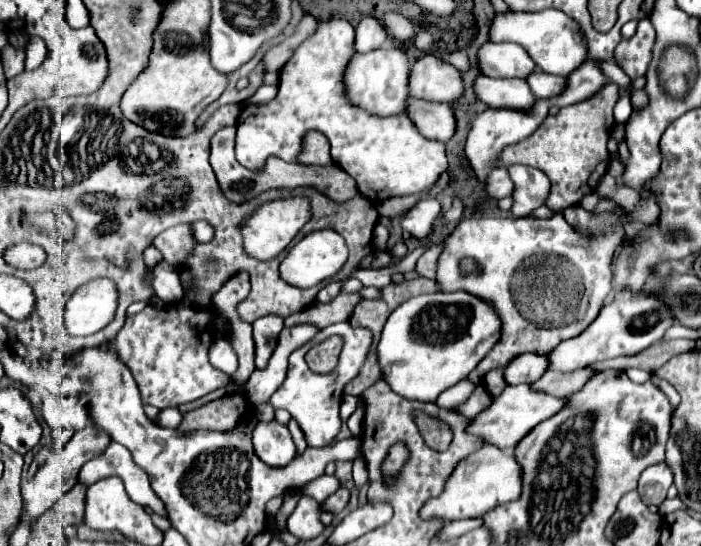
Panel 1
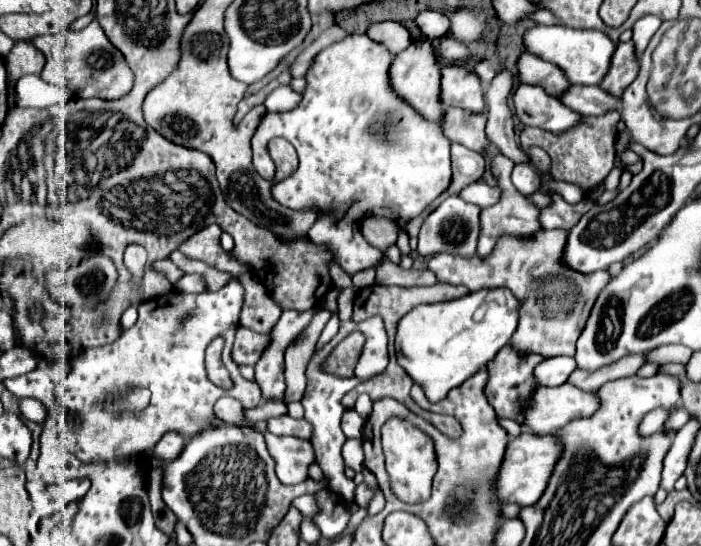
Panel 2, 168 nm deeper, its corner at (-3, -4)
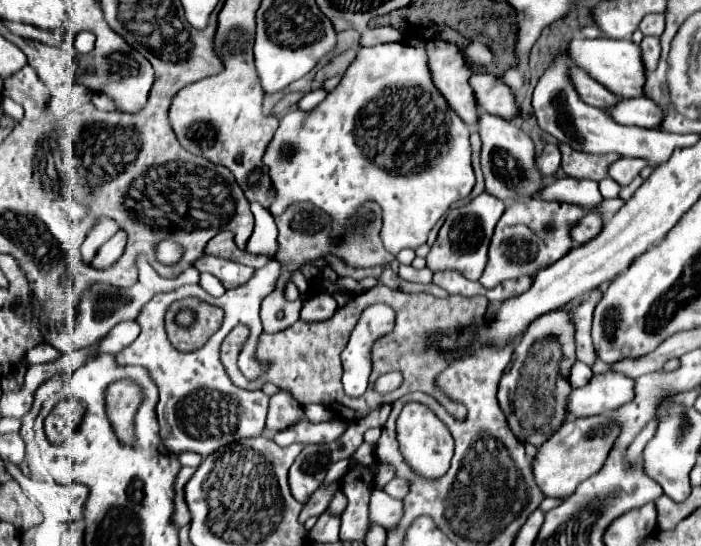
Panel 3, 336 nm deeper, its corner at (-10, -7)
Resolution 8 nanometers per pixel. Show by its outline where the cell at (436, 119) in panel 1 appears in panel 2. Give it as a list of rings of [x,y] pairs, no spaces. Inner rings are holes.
[[[446,108],[442,116],[442,132],[450,142],[458,142],[474,152],[484,152],[486,148],[486,114],[466,112],[462,108]]]

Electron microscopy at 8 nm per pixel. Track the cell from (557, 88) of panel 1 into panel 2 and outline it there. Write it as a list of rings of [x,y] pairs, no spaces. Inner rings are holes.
[[[568,86],[560,96],[560,102],[582,116],[600,116],[608,110],[616,110],[618,100],[604,94],[598,86]]]

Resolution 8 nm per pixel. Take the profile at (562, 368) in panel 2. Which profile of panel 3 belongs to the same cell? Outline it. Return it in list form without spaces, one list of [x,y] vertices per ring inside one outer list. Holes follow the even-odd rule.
[[[577,361],[577,363],[573,365],[573,369],[571,369],[571,377],[569,377],[569,381],[571,381],[571,387],[577,389],[577,387],[587,385],[591,377],[593,377],[591,367],[585,365],[585,363],[581,363],[581,361]]]

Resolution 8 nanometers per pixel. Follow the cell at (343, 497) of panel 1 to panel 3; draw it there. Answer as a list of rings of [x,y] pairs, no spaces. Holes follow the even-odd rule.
[[[395,477],[391,483],[387,483],[387,485],[385,485],[385,489],[383,489],[383,491],[385,491],[385,493],[389,493],[391,497],[395,497],[395,499],[403,499],[403,497],[409,493],[409,481]]]

